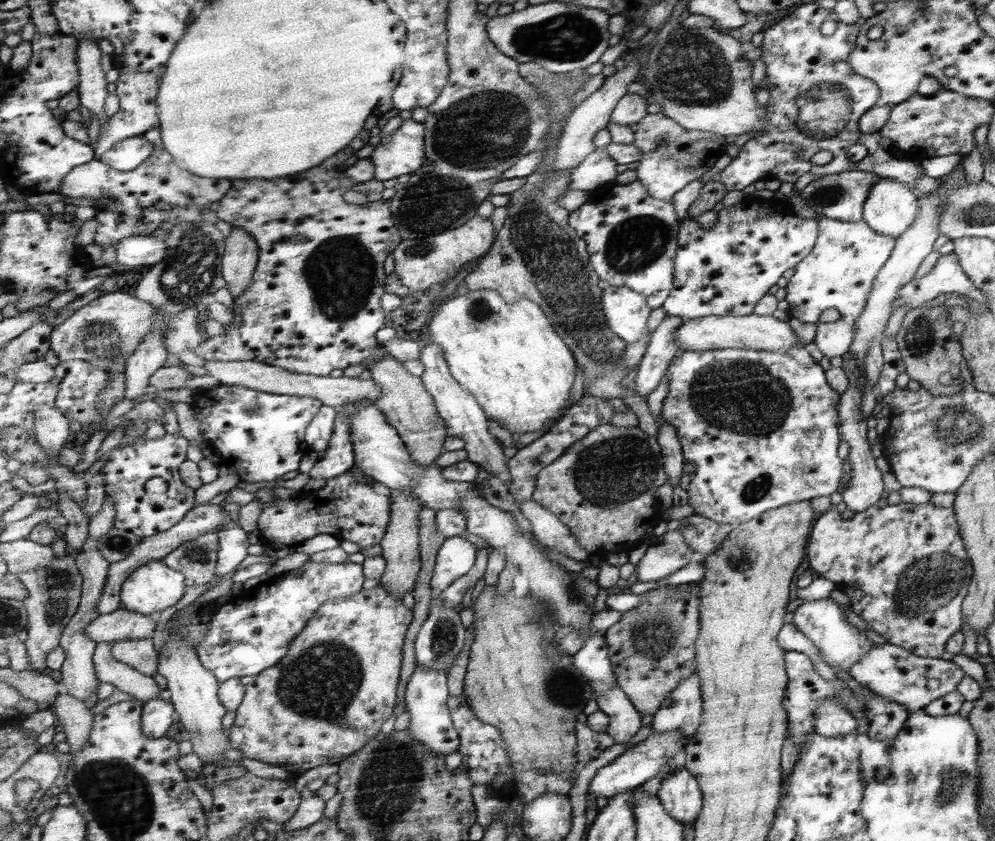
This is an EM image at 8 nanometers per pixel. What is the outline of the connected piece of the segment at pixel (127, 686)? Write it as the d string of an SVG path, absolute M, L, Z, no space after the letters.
M97 642L93 654L93 665L97 680L110 683L120 691L143 703L148 700L168 700L169 692L162 690L152 676L146 676L131 666L116 660L112 654L113 643Z

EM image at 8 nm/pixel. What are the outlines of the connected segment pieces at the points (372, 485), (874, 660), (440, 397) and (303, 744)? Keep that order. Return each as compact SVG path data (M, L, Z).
M351 472L330 477L324 488L301 493L297 498L279 499L272 491L260 488L254 496L254 500L264 504L257 520L263 546L284 544L296 548L317 534L331 534L366 548L379 545L389 528L392 511L390 489L377 481L358 483Z
M888 642L875 644L869 654L863 655L863 658L848 670L860 685L878 696L902 704L908 714L924 710L932 701L956 691L960 680L966 675L952 660L918 656L909 649Z
M428 341L425 348L421 350L420 362L425 366L425 371L421 374L423 385L433 396L434 404L437 406L438 415L445 422L447 436L462 438L465 448L468 451L468 460L481 466L483 470L502 476L502 472L508 469L507 455L497 438L488 431L488 420L484 409L480 403L472 398L461 384L450 374L449 364L444 360L442 348L436 346L434 342Z
M378 584L373 588L360 591L352 596L344 598L331 598L319 610L317 614L307 624L302 636L298 636L298 644L294 644L294 652L282 660L282 664L275 664L260 675L256 675L256 680L252 684L245 686L244 701L238 711L232 727L227 730L231 738L230 744L233 748L244 754L244 758L262 761L264 763L278 765L288 773L302 775L307 770L322 766L322 764L339 764L348 756L354 755L354 752L364 748L369 738L380 733L380 726L384 720L390 718L396 706L396 692L398 692L398 680L401 680L400 662L402 662L402 646L405 646L405 639L412 623L414 614L408 610L407 605L402 605L402 599L389 593L388 589Z

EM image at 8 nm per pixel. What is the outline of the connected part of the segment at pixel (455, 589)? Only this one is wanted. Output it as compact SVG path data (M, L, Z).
M478 548L476 566L468 574L461 576L459 580L454 580L448 588L442 591L441 596L439 596L439 601L445 607L456 607L461 604L464 594L468 590L473 590L478 580L485 575L488 557L488 551L486 549Z

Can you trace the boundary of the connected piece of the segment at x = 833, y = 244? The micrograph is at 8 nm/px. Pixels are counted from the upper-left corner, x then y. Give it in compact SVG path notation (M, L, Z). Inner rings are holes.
M818 217L817 245L797 268L786 286L787 314L806 324L815 324L816 338L813 344L824 357L831 359L846 355L857 332L855 323L867 306L872 285L878 273L885 267L897 240L880 235L864 220L858 223ZM836 308L840 318L835 322L821 322L822 311Z

